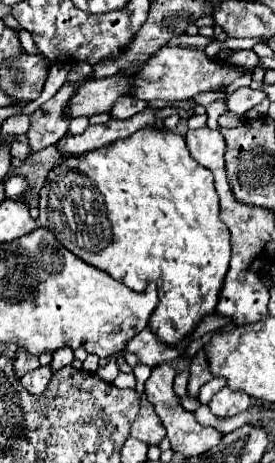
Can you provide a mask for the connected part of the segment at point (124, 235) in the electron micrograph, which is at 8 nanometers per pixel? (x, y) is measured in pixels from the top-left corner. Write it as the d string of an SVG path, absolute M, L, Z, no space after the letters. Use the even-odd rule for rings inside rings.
M143 129L111 147L67 159L49 171L39 197L37 223L49 229L65 249L133 291L141 293L149 283L157 283L159 305L147 327L165 345L179 345L207 315L215 313L229 269L229 229L219 217L213 175L189 155L181 135L165 129Z

